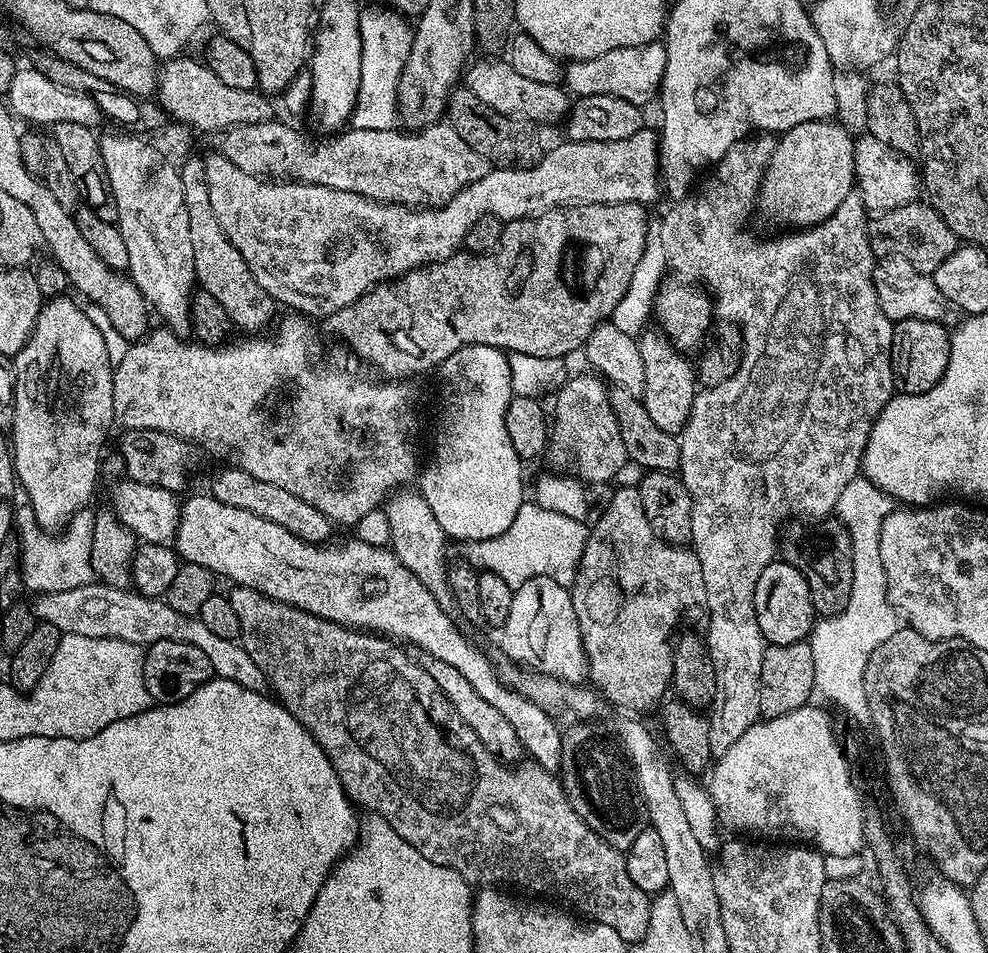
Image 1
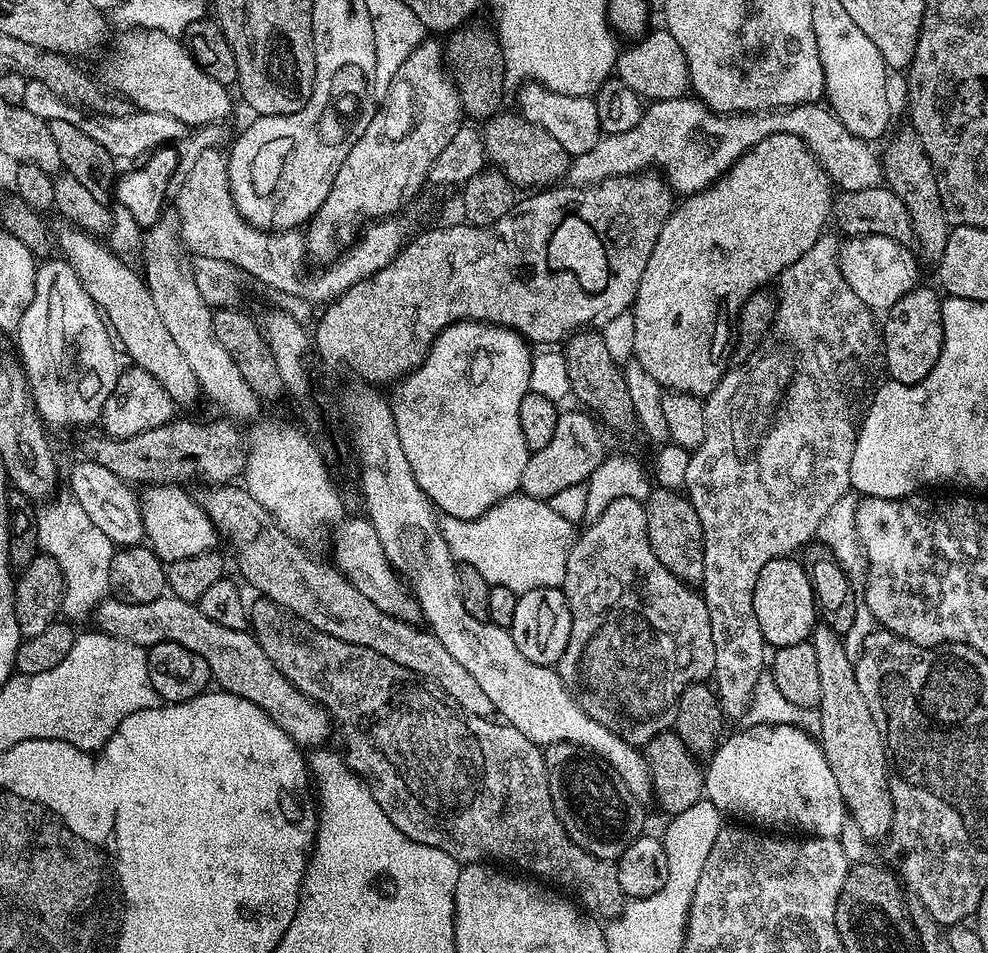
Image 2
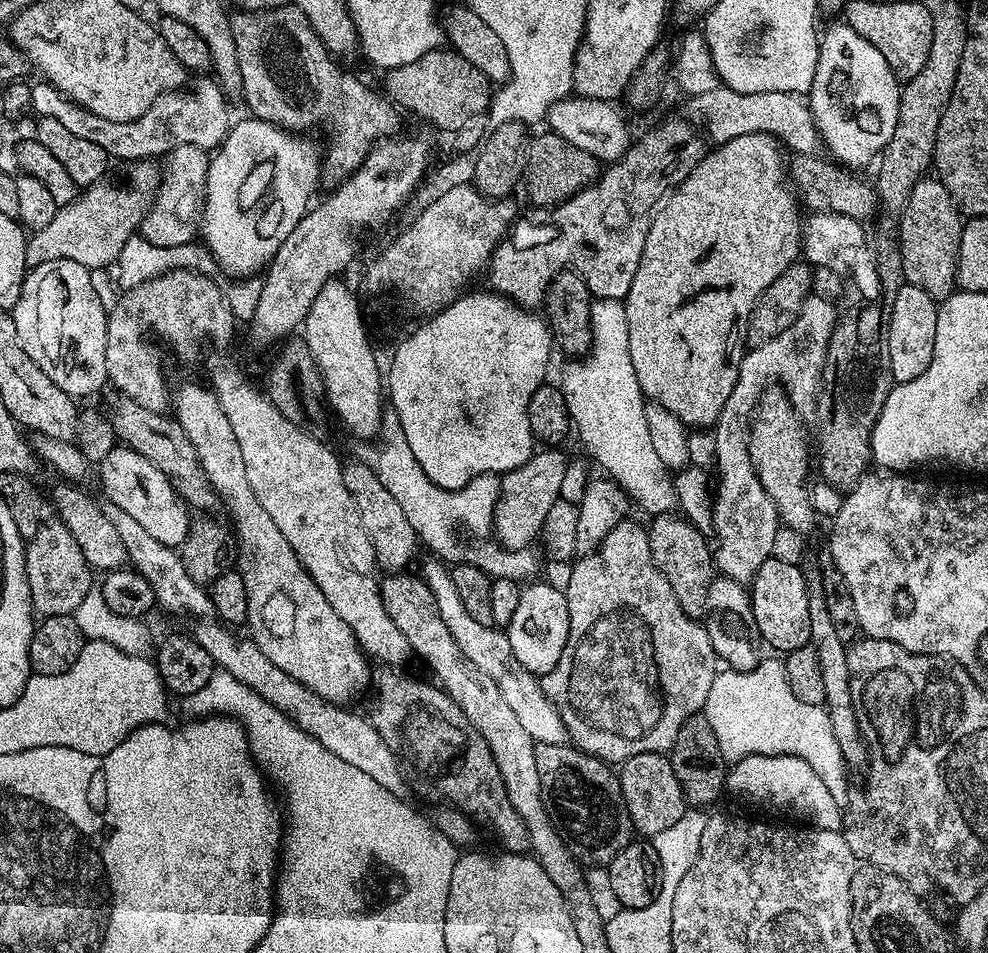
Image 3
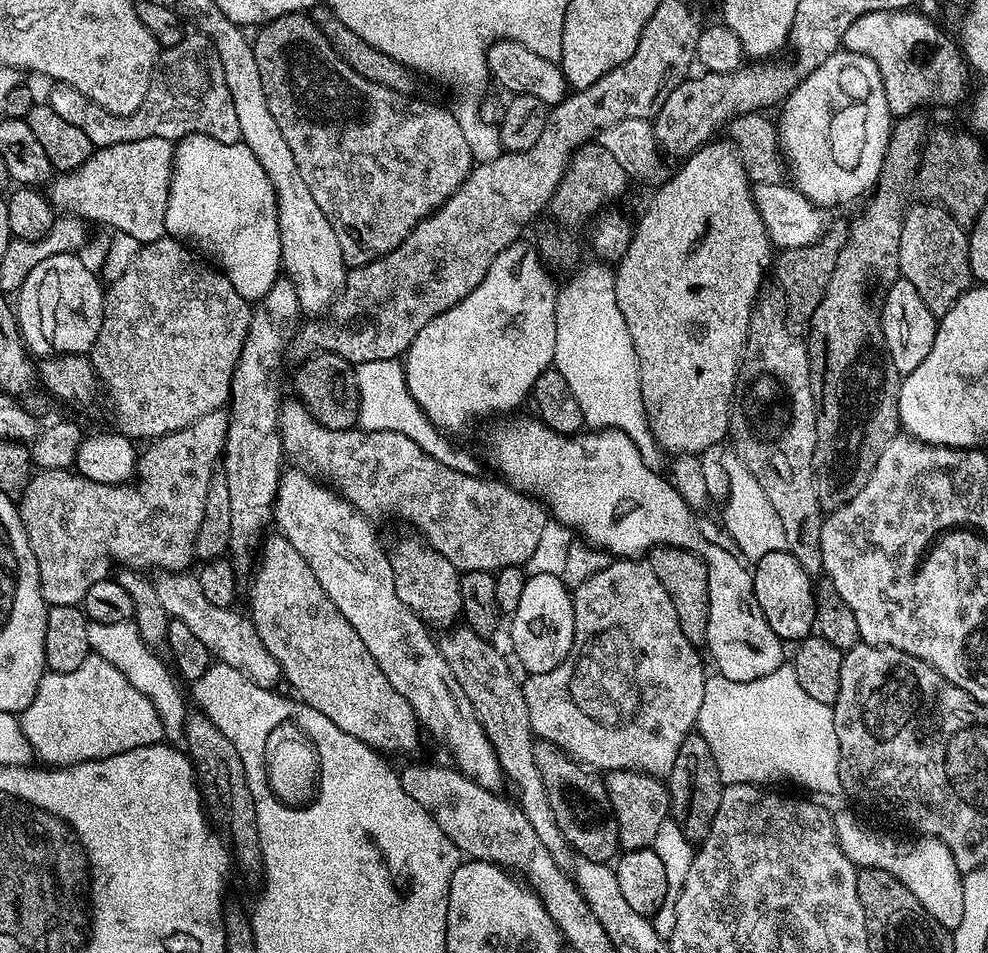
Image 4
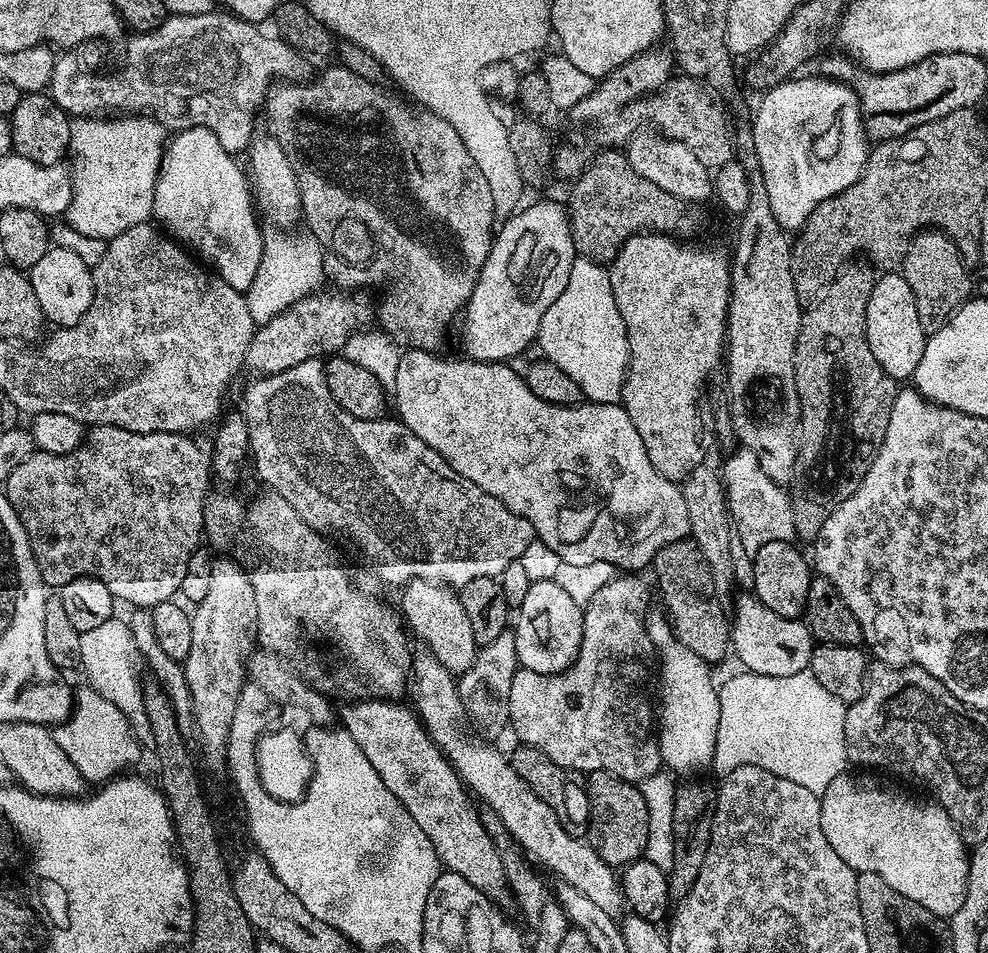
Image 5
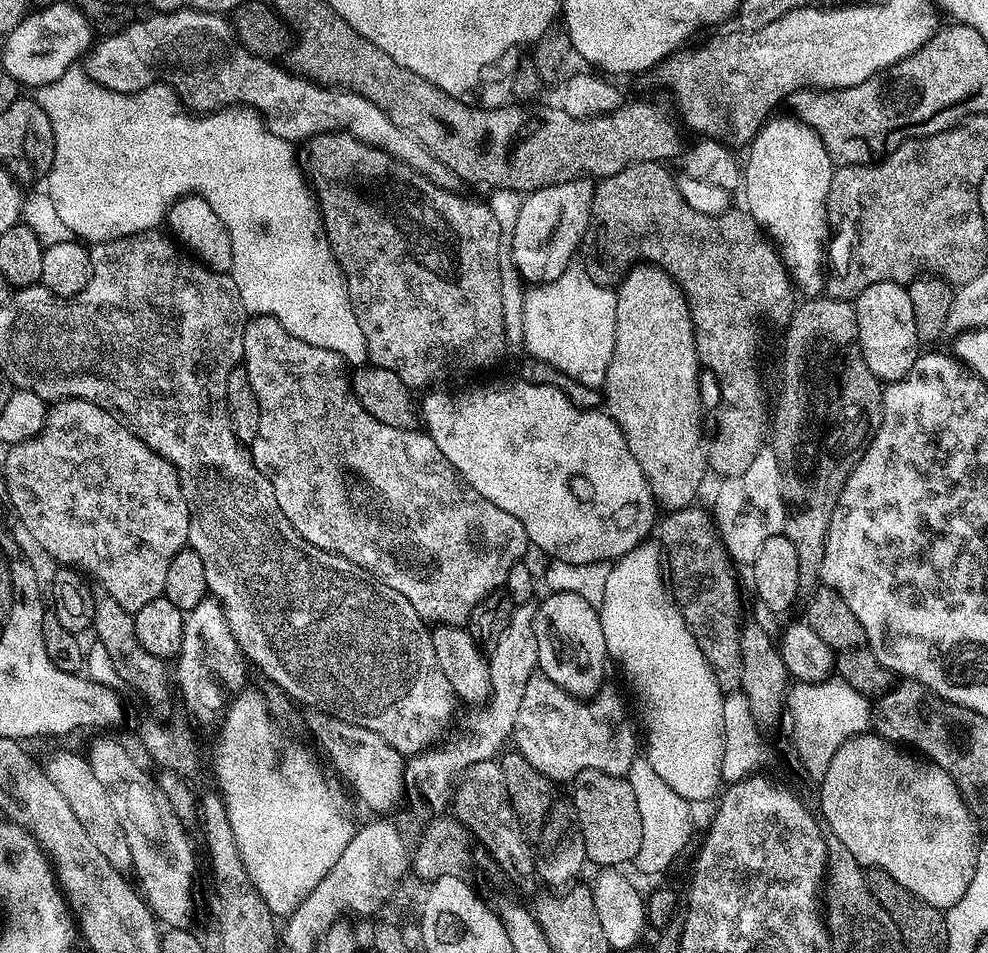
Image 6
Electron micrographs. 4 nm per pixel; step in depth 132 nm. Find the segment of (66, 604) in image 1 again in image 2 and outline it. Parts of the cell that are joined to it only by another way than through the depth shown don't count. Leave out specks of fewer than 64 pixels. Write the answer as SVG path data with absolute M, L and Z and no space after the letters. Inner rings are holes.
M171 594L145 604L131 604L125 600L107 598L95 605L95 620L95 627L99 631L136 644L139 648L149 649L162 642L178 642L178 646L186 646L186 650L202 654L202 658L206 658L210 666L213 681L223 691L238 698L246 698L246 702L254 702L254 706L261 708L297 745L324 746L327 745L324 743L327 742L328 735L331 732L333 735L334 721L328 711L316 700L302 694L302 690L295 688L278 671L274 662L266 658L262 646L258 646L251 631L226 630L226 626L210 622L210 618L206 618L206 614L202 614L195 603L182 601Z

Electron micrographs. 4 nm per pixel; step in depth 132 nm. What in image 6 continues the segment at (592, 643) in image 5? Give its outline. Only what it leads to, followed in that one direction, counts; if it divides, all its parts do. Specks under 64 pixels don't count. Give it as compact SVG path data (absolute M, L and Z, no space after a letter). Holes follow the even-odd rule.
M539 670L533 672L530 682L526 682L526 691L522 694L522 707L518 709L518 722L514 722L512 740L514 741L515 751L524 755L526 762L530 762L530 766L534 766L554 782L561 782L560 780L571 782L578 774L582 774L582 770L602 770L606 774L627 777L630 766L638 758L638 752L636 752L636 732L632 729L631 722L628 721L628 708L624 705L624 700L620 697L618 689L607 688L607 686L601 687L591 699L585 702L583 699L570 695L566 690L562 690L554 682L550 682L550 678L546 678L544 673Z

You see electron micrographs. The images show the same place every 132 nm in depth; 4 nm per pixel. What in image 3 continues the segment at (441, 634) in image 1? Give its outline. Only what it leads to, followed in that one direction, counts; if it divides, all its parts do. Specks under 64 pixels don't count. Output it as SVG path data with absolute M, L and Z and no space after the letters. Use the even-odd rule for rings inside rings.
M114 446L98 465L100 484L104 487L104 500L126 510L130 518L139 522L157 542L168 548L179 549L187 538L190 525L190 509L183 500L177 497L172 489L172 482L154 462L146 462L142 454L126 446Z

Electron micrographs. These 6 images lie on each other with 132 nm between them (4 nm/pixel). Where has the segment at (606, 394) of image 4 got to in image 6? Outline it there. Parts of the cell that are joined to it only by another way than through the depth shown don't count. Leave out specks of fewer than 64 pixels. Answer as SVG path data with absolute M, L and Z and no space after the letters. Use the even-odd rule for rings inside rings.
M572 266L554 282L533 287L524 297L524 348L527 355L542 358L550 366L558 366L562 374L570 374L591 388L603 389L606 370L614 354L614 322L616 293L611 287L594 282L583 267Z

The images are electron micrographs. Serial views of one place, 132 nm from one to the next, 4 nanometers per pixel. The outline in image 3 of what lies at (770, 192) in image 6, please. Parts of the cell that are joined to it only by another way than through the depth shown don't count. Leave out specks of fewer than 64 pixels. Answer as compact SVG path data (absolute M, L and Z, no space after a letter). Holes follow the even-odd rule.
M839 22L828 33L820 36L820 53L816 63L816 73L812 83L812 91L807 93L808 107L812 110L812 120L816 124L819 139L829 148L831 159L852 170L860 170L863 164L877 159L883 152L886 142L890 142L890 134L894 134L894 126L898 122L898 106L900 105L901 85L898 77L890 70L886 58L882 58L882 50L870 46L862 34L858 34L846 22Z

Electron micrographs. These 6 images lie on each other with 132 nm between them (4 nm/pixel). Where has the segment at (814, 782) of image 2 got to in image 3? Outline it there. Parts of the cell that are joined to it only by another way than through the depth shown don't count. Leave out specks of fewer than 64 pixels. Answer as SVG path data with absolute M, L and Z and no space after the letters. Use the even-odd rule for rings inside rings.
M747 756L735 761L727 769L726 788L729 793L733 792L734 795L741 796L744 800L753 800L756 804L769 804L772 808L781 808L782 811L797 816L800 819L797 821L813 828L821 828L831 832L841 831L840 812L842 812L842 805L834 802L834 794L830 794L830 790L826 790L822 778L818 774L814 774L814 770L810 770L810 766L806 766L806 762L802 762L802 758L797 756Z

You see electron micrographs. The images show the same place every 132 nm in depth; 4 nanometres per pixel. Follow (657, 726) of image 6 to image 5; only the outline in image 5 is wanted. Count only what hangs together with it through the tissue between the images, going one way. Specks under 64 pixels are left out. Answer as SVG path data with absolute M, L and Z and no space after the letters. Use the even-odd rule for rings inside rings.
M663 615L656 616L647 621L646 627L648 629L648 637L652 640L653 649L658 653L658 660L660 656L660 708L658 704L658 739L660 742L660 759L663 767L669 773L677 774L681 772L684 778L692 778L695 772L708 772L712 767L712 759L714 758L714 742L718 738L718 710L720 709L720 694L718 691L717 681L712 681L713 669L702 658L698 658L698 654L694 654L694 650L688 650L686 646L682 646L682 642L678 642L672 634L672 625L668 623Z

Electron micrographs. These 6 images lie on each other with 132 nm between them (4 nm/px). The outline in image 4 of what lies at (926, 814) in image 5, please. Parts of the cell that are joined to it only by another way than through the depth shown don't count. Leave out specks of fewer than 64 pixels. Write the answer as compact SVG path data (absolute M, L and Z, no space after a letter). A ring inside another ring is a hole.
M840 812L831 817L832 829L836 832L836 841L855 864L857 869L877 868L886 870L886 874L894 874L914 898L941 926L949 930L962 922L962 906L964 905L964 881L960 867L954 862L954 858L942 841L935 836L921 835L921 840L895 840L884 832L875 832L872 828L864 828L864 824L852 812Z

